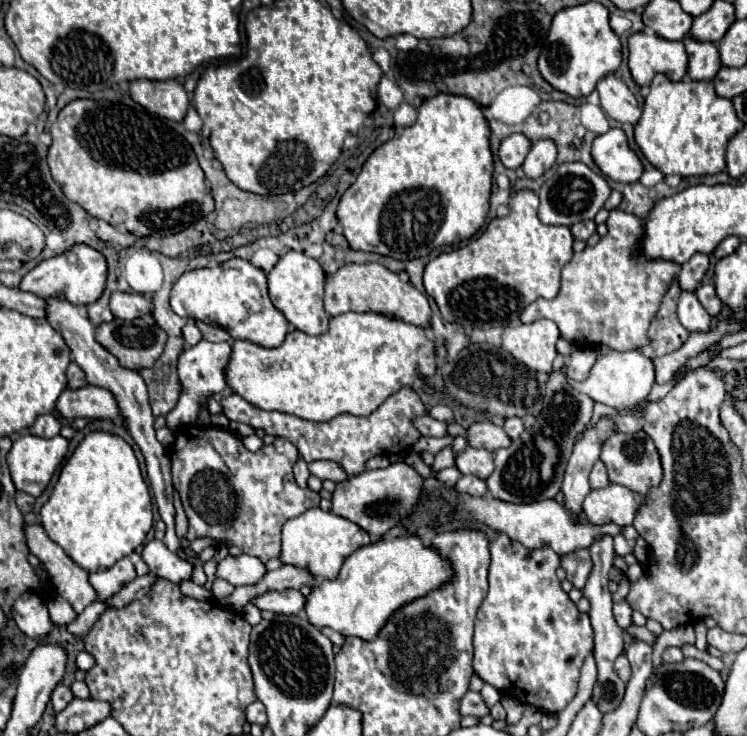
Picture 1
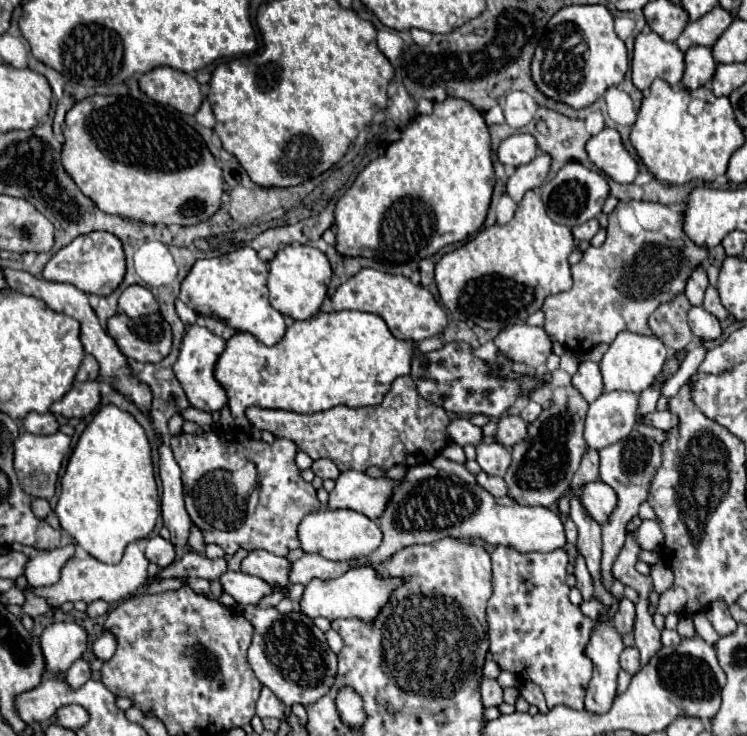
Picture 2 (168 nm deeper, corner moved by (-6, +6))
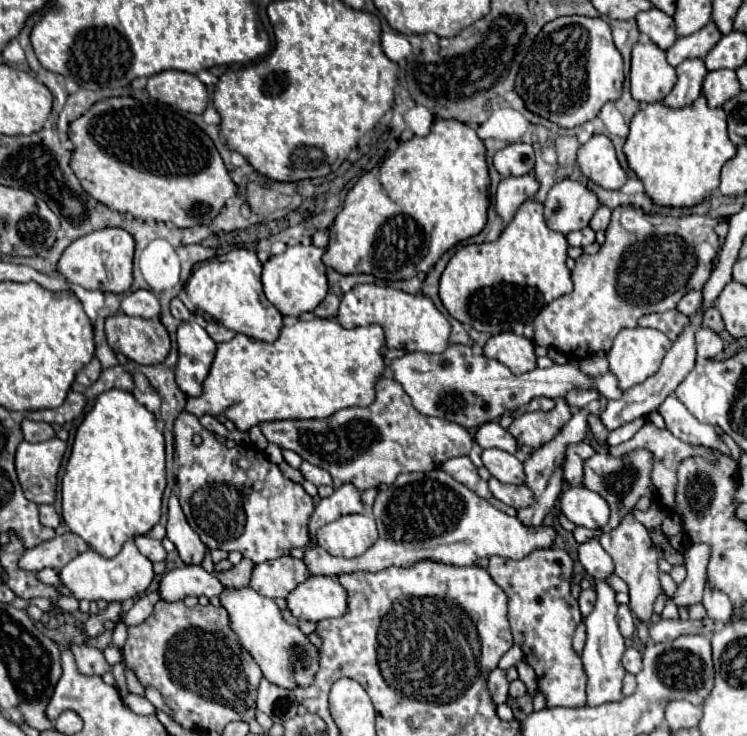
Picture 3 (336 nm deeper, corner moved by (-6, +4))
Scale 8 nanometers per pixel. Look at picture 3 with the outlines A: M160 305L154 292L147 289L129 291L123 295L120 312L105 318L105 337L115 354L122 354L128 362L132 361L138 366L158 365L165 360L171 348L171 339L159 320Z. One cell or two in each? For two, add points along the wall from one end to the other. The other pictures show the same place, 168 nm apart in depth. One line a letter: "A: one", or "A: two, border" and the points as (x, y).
A: two, border (120, 312), (145, 318), (158, 317)

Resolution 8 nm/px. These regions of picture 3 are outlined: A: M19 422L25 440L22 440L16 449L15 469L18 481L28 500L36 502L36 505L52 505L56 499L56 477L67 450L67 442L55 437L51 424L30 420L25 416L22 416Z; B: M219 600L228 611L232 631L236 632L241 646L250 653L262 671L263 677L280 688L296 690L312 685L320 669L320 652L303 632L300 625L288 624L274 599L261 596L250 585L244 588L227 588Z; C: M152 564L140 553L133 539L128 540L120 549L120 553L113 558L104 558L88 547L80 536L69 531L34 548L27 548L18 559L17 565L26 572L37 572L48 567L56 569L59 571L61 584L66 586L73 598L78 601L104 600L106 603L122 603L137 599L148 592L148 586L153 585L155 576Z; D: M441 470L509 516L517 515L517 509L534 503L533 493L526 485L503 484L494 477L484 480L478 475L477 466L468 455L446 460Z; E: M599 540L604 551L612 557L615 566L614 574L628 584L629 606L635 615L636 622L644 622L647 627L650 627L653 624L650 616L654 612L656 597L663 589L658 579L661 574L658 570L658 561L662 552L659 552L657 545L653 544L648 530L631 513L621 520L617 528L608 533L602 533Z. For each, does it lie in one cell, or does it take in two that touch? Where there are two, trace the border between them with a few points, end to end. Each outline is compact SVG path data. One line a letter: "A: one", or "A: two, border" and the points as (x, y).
A: two, border (54, 437), (34, 442), (25, 439)
B: one
C: two, border (88, 549), (70, 559), (58, 570)
D: two, border (487, 480), (486, 483), (489, 491), (496, 498), (516, 509)
E: one

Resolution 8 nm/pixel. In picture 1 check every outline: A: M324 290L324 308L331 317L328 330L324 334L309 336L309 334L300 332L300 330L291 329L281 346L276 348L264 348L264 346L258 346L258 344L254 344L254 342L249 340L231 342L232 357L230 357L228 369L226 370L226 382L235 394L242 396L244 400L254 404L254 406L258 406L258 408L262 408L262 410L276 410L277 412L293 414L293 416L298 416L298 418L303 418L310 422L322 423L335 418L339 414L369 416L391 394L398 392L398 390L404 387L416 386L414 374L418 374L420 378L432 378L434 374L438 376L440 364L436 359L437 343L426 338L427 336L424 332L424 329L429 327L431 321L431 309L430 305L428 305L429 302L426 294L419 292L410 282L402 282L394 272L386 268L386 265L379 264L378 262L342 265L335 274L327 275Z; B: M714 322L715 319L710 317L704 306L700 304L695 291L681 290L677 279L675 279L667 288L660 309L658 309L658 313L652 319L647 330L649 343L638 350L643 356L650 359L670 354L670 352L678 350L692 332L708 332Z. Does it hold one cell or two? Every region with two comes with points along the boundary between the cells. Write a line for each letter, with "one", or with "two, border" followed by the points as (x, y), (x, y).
A: two, border (331, 317), (346, 311), (373, 311), (396, 315), (405, 321), (424, 328)
B: two, border (683, 290), (677, 299), (676, 315), (677, 319), (691, 332)

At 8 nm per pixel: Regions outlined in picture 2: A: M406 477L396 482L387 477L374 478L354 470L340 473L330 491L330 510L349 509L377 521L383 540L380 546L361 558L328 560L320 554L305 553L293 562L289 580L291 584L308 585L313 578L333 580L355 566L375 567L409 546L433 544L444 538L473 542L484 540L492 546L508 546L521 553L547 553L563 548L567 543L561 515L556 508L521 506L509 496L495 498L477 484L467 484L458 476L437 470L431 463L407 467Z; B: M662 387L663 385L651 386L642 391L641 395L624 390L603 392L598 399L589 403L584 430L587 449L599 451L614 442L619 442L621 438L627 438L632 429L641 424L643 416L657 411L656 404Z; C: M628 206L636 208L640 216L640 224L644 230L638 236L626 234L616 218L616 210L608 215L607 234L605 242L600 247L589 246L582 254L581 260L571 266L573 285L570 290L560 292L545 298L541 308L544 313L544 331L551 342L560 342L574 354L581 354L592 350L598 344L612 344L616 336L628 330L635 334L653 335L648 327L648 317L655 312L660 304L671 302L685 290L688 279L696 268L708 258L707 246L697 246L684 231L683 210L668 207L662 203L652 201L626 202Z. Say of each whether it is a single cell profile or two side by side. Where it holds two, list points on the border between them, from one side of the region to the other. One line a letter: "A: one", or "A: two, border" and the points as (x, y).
A: two, border (398, 482), (393, 487), (391, 495), (387, 499), (377, 520)
B: two, border (640, 395), (636, 410), (635, 426)
C: one

